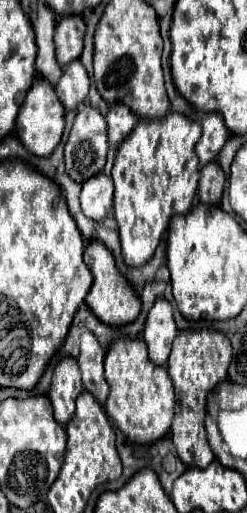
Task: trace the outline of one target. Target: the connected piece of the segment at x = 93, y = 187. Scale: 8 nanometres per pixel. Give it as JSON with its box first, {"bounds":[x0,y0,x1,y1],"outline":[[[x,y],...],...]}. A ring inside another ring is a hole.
{"bounds":[80,173,112,221],"outline":[[[104,173],[90,177],[80,193],[82,213],[94,221],[102,221],[112,211],[112,179]]]}

